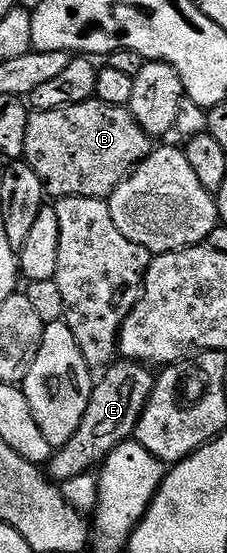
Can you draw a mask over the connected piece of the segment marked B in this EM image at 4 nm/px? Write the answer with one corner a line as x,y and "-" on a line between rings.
96,99
66,105
60,109
43,109
34,112
27,123
24,161
39,175
50,198
100,197
108,198
118,185
149,156
151,138
139,127
128,108
104,105

